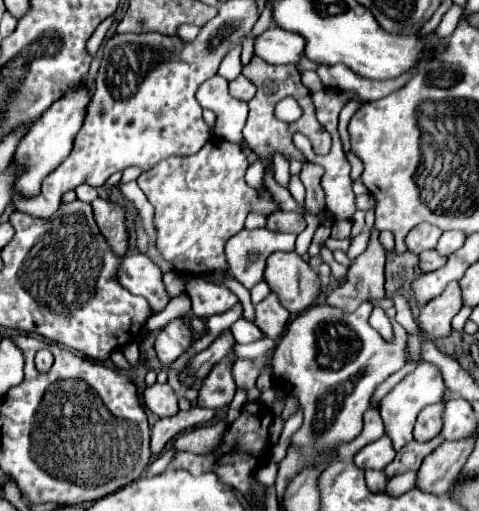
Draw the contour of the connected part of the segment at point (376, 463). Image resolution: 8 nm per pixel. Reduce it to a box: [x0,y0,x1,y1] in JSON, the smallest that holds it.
[355,435,395,469]

